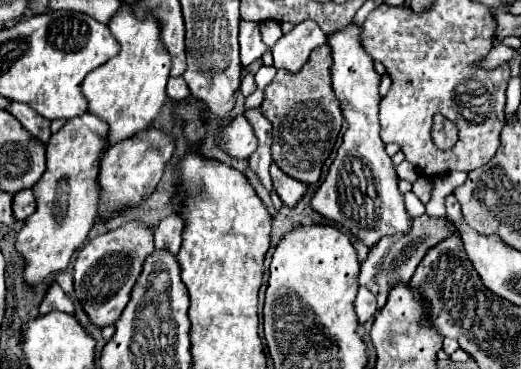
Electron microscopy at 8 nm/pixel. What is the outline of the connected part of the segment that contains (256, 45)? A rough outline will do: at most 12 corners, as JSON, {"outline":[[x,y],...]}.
{"outline":[[240,20],[240,60],[244,66],[268,52],[258,24]]}

